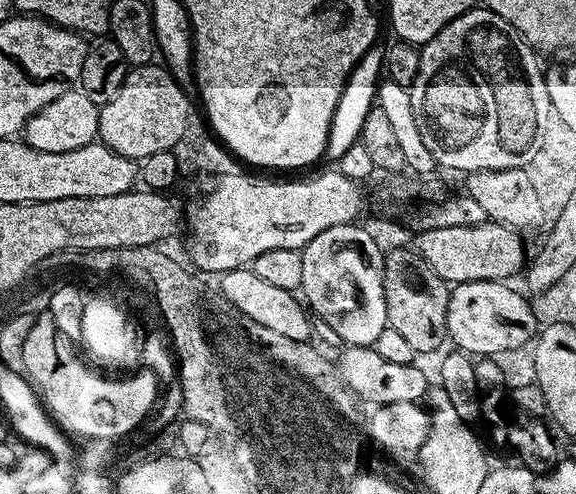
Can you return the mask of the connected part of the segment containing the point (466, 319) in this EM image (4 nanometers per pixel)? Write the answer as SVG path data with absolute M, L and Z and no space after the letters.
M499 279L457 283L448 297L447 339L453 340L459 351L476 358L490 358L496 351L529 343L537 335L538 325L531 303L524 301L525 293L521 292L515 292L508 282Z

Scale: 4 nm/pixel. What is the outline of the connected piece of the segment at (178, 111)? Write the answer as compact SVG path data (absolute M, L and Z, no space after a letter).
M159 63L129 67L118 94L114 94L110 102L99 105L99 143L119 156L137 162L150 158L150 154L173 151L179 139L186 134L190 115L188 95L167 68Z

